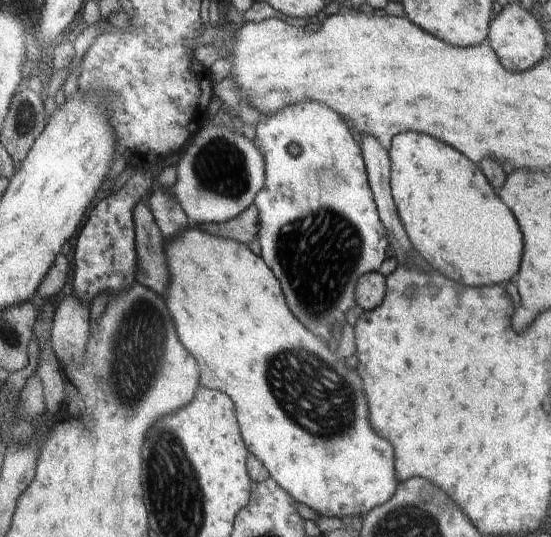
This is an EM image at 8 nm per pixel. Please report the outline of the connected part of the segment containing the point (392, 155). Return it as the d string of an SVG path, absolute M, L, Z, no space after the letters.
M416 132L394 135L387 153L390 161L390 194L414 251L442 276L464 286L490 286L508 282L518 270L522 236L512 214L494 196L482 172L454 148Z

